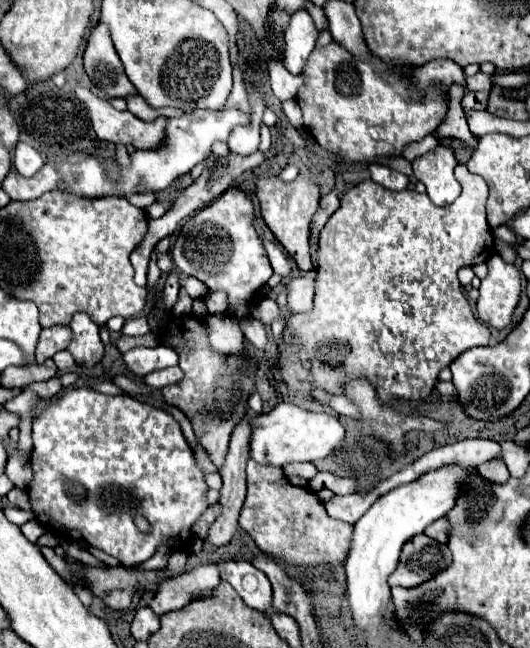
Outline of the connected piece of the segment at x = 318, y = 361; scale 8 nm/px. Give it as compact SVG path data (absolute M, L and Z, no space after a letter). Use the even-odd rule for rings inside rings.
M465 164L456 166L454 174L460 184L462 184L462 194L454 200L454 204L450 206L434 206L428 198L428 194L420 194L416 190L400 190L400 192L392 192L386 190L384 186L376 184L374 180L364 180L356 186L352 186L342 202L340 208L330 216L330 220L326 222L326 226L320 230L320 250L318 250L318 278L316 278L316 296L314 296L314 310L312 312L300 312L300 314L292 314L288 320L288 328L284 330L284 344L286 344L286 352L280 352L280 366L282 366L282 376L286 380L286 384L294 390L300 392L304 396L310 396L310 386L318 386L322 390L326 390L328 394L340 394L340 386L344 382L348 382L354 376L366 376L372 384L376 384L378 396L384 402L396 400L396 398L404 398L404 400L420 400L426 398L432 390L434 390L434 382L438 380L438 372L442 368L448 368L462 352L474 348L474 346L488 346L490 340L490 330L486 324L482 324L470 304L468 298L458 282L456 272L462 266L474 266L480 262L486 262L492 254L494 254L494 236L492 230L488 226L486 220L486 198L488 198L488 186L480 176L474 176L468 172ZM300 336L304 340L304 350L300 352L298 348L290 346L290 338Z

